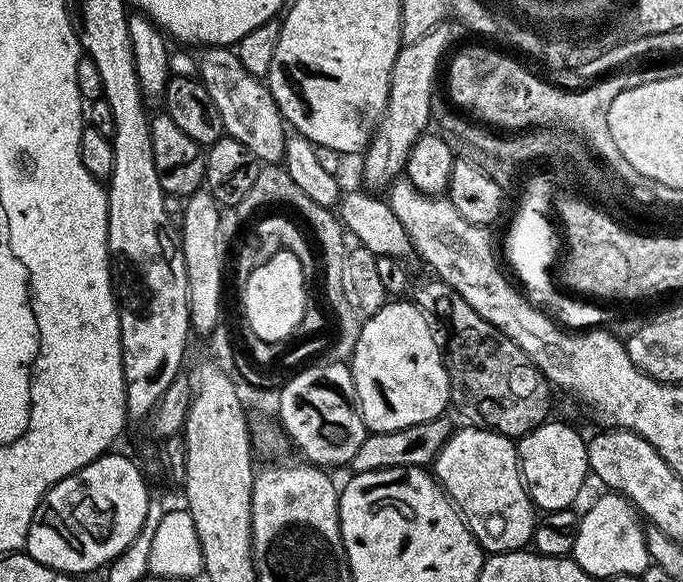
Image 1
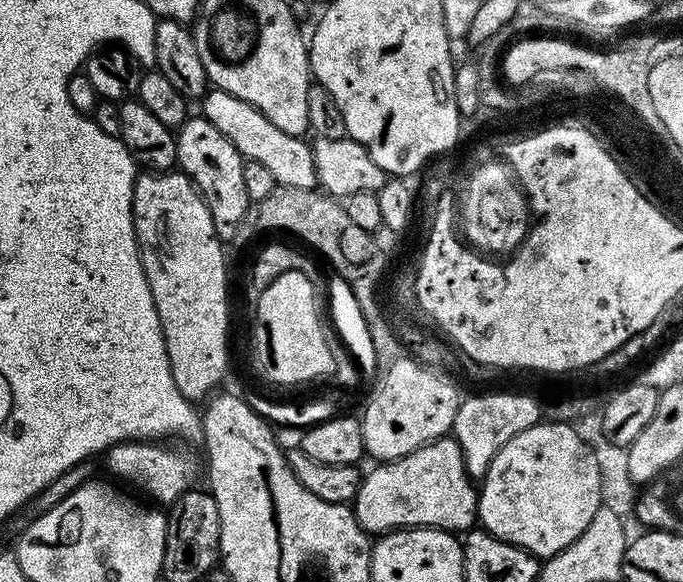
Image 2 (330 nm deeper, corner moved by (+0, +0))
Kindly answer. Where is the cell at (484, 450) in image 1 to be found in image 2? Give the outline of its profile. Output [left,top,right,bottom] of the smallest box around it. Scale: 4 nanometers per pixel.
[354,440,478,534]

